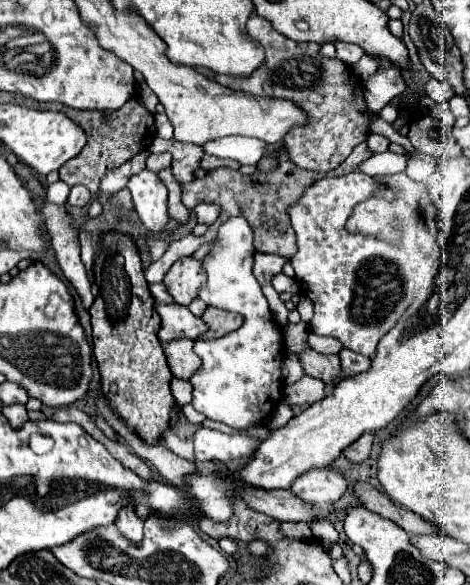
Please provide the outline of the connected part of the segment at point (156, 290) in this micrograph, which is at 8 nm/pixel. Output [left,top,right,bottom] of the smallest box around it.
[150,282,174,304]

